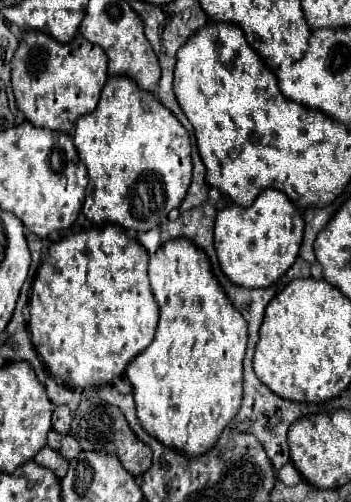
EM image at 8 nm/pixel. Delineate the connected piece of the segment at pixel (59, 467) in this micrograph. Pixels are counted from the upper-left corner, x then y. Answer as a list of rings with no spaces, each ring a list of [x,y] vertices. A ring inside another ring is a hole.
[[[44,446],[44,448],[36,454],[34,462],[40,464],[40,466],[50,468],[58,478],[62,478],[62,476],[66,474],[66,468],[68,468],[68,460],[62,460],[62,456],[58,456],[50,446]]]

